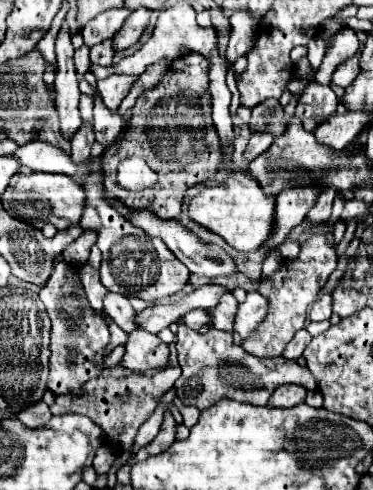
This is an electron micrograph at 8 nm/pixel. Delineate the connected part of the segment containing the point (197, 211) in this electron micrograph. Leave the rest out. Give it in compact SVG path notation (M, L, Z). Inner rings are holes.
M242 175L226 177L224 181L206 181L204 187L190 199L188 217L208 231L220 235L236 251L256 251L272 233L274 197L266 197L262 187Z

